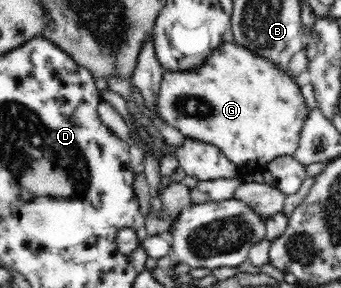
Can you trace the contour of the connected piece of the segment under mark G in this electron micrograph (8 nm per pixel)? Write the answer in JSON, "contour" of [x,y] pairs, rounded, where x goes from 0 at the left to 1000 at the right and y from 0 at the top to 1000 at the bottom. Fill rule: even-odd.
{"contour":[[[657,146],[616,188],[616,201],[604,201],[604,215],[595,219],[581,243],[493,243],[478,250],[478,278],[472,281],[463,326],[466,406],[493,434],[504,438],[504,444],[516,444],[516,451],[534,458],[543,476],[630,507],[657,542],[666,542],[689,573],[698,573],[713,601],[768,597],[783,563],[801,559],[809,545],[836,545],[865,531],[877,503],[886,438],[891,438],[906,403],[903,365],[897,365],[886,316],[880,316],[883,299],[868,288],[868,278],[845,247],[845,240],[809,226],[809,219],[792,212],[792,205],[754,191],[739,181],[736,170],[698,160],[686,146]]]}

